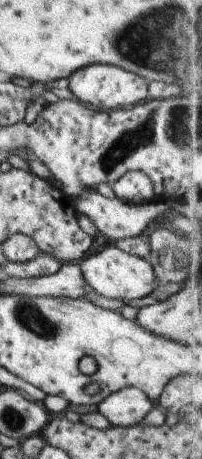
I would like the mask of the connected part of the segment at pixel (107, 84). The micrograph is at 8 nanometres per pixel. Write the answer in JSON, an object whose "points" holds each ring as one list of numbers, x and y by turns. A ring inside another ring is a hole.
{"points":[[105,63,81,67,68,77,68,86,74,97,99,110,111,110,143,103,149,95,148,82,141,75,125,71,121,67,111,67,111,65]]}

